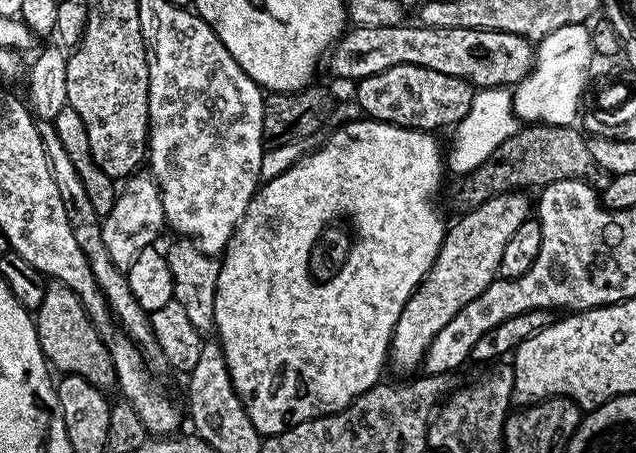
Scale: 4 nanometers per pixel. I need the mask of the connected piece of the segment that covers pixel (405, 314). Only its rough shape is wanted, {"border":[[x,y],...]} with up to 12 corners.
{"border":[[491,197],[443,234],[405,303],[390,368],[414,374],[437,331],[499,277],[528,220]]}

